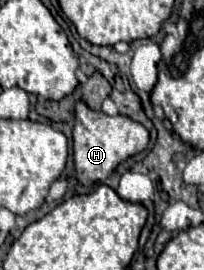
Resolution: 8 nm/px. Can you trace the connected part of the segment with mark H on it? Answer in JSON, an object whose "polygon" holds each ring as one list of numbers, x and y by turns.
{"polygon":[[76,102,76,126,74,126,74,168,76,178,82,186,90,188,96,182,104,182,120,162,146,150,150,142,148,130,126,118,126,116,106,116,104,112,90,110,84,102]]}

